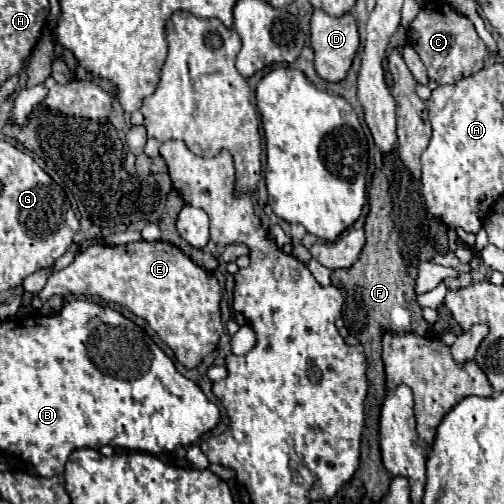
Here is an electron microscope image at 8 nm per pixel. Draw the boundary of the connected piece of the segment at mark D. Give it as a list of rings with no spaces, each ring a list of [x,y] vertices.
[[[316,9],[312,15],[312,21],[310,21],[310,43],[312,43],[314,55],[316,55],[314,57],[316,73],[330,83],[342,81],[352,65],[352,59],[354,59],[358,47],[360,47],[356,19],[350,13],[346,13],[342,17],[332,17],[332,15]]]

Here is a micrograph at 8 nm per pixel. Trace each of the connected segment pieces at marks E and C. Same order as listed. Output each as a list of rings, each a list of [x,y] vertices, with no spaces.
[[[136,241],[116,247],[90,245],[72,265],[52,273],[36,297],[48,301],[52,295],[66,297],[70,293],[100,297],[142,317],[186,369],[198,367],[216,349],[224,333],[220,313],[222,285],[210,271],[198,267],[176,245],[166,241]]]
[[[430,1],[420,7],[420,13],[408,29],[408,43],[416,49],[428,69],[428,77],[436,83],[456,83],[460,75],[472,75],[480,71],[488,51],[472,21],[444,1]]]

